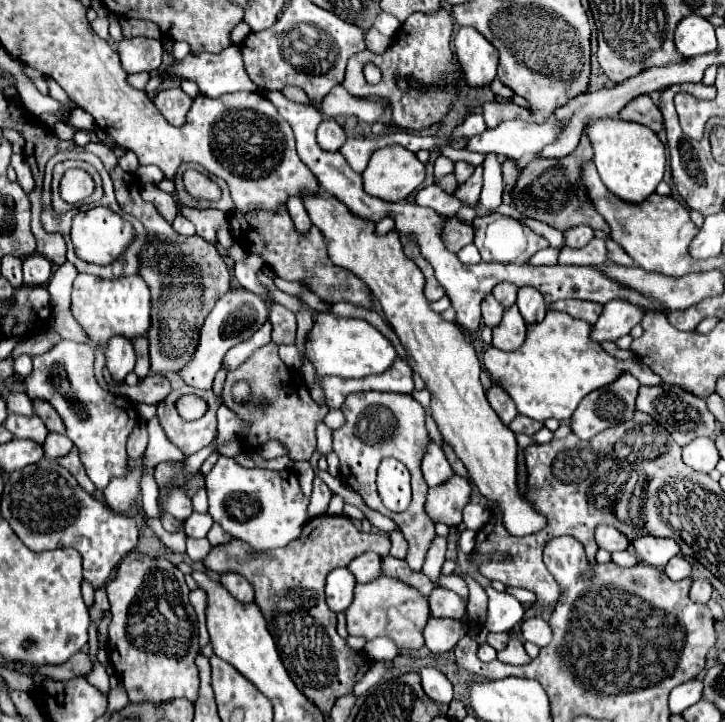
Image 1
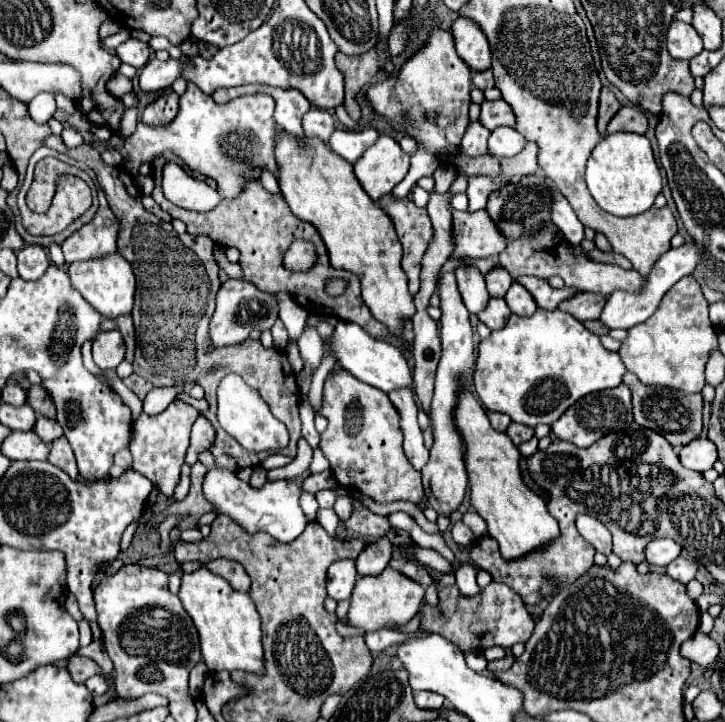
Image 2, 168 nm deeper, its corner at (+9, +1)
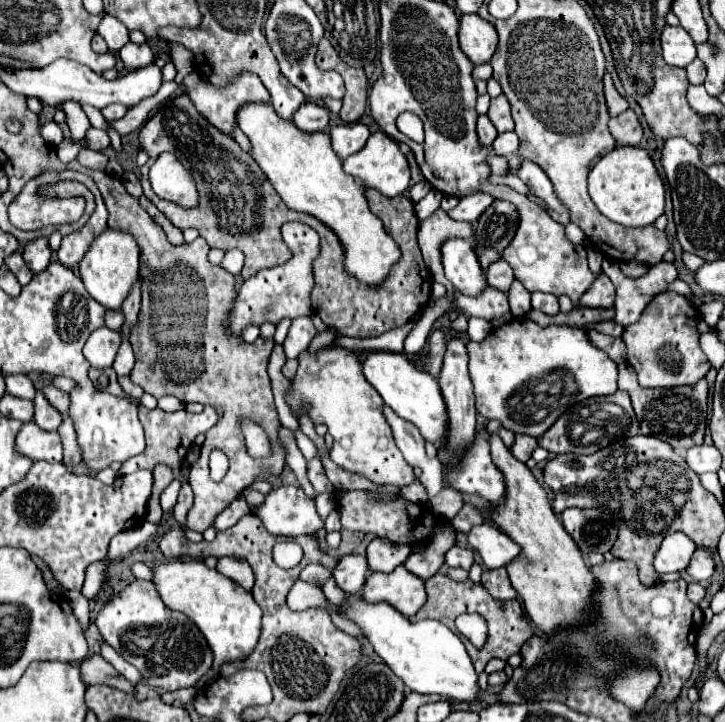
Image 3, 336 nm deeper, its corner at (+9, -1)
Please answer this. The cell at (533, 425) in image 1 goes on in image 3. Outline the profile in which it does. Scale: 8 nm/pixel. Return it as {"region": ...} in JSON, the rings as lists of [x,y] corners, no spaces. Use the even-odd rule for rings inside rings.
{"region":[[[515,434],[515,442],[511,446],[511,452],[521,462],[527,462],[531,458],[531,452],[537,448],[537,444],[539,444],[537,438],[533,438],[529,434]]]}

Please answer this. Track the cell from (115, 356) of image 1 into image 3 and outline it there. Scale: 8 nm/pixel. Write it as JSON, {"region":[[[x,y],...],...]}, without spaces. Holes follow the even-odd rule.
{"region":[[[103,326],[101,330],[95,330],[89,336],[89,340],[85,342],[83,354],[93,368],[111,368],[115,362],[119,346],[121,346],[119,332]]]}

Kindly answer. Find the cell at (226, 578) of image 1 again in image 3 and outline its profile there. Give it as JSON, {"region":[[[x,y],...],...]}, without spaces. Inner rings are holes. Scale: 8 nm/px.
{"region":[[[225,556],[225,558],[219,558],[217,560],[217,570],[221,574],[225,574],[227,578],[231,578],[233,582],[237,582],[239,586],[243,586],[245,590],[251,590],[253,588],[253,572],[251,572],[251,566],[241,560],[241,558],[235,558],[235,556]]]}

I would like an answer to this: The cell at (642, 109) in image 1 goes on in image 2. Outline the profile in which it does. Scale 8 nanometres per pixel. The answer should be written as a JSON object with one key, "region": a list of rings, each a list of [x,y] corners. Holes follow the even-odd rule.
{"region":[[[623,106],[607,126],[607,134],[613,134],[613,132],[645,134],[645,130],[647,130],[647,118],[643,110],[639,110],[637,106]]]}

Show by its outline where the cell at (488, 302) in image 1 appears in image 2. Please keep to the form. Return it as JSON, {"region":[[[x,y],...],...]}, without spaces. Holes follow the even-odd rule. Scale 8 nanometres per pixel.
{"region":[[[459,260],[459,266],[455,268],[455,278],[467,310],[471,314],[481,312],[489,302],[485,276],[469,260]]]}

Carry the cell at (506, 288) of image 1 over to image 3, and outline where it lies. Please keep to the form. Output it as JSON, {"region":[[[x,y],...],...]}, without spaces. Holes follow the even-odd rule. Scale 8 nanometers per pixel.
{"region":[[[497,260],[497,262],[489,264],[489,268],[487,268],[489,286],[493,286],[493,288],[497,288],[501,292],[507,292],[509,286],[513,284],[513,280],[515,280],[513,270],[505,260]]]}

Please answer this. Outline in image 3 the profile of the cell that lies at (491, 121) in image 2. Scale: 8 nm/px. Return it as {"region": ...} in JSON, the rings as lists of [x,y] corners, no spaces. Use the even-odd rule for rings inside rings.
{"region":[[[503,94],[491,100],[491,106],[489,106],[487,116],[489,116],[489,120],[493,122],[493,126],[495,126],[499,132],[514,130],[515,123],[513,118],[511,118],[509,102],[507,102],[507,98],[505,98]]]}

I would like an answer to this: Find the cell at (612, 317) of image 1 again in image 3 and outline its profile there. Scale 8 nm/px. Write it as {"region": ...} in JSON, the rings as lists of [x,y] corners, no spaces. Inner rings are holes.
{"region":[[[607,256],[603,258],[601,270],[603,270],[603,274],[609,276],[609,280],[617,288],[613,320],[623,328],[637,322],[641,318],[643,310],[649,306],[649,302],[679,278],[679,270],[677,270],[675,262],[665,262],[665,260],[651,266],[647,270],[647,274],[643,274],[639,278],[627,278],[621,272],[619,262],[615,262],[613,258],[607,258]]]}

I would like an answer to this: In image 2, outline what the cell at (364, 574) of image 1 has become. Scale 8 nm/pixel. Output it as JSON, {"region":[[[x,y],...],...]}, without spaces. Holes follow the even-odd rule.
{"region":[[[379,538],[371,542],[359,556],[357,556],[357,572],[359,574],[381,574],[391,560],[395,544],[389,538]]]}

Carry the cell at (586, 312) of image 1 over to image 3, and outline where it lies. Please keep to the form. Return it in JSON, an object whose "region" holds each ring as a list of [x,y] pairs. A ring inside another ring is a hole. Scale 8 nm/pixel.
{"region":[[[601,274],[597,282],[593,282],[593,286],[581,296],[579,306],[581,308],[613,308],[613,300],[615,300],[613,284],[609,282],[609,278],[605,278],[605,274]]]}

